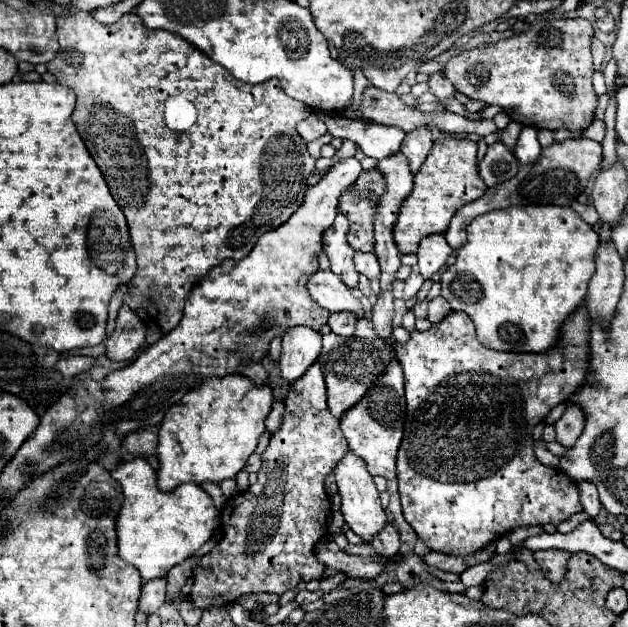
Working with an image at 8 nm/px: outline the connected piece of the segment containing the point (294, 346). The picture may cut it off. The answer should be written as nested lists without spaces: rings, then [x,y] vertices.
[[[307,326],[287,328],[281,350],[281,376],[287,382],[299,380],[321,352],[321,334]]]

